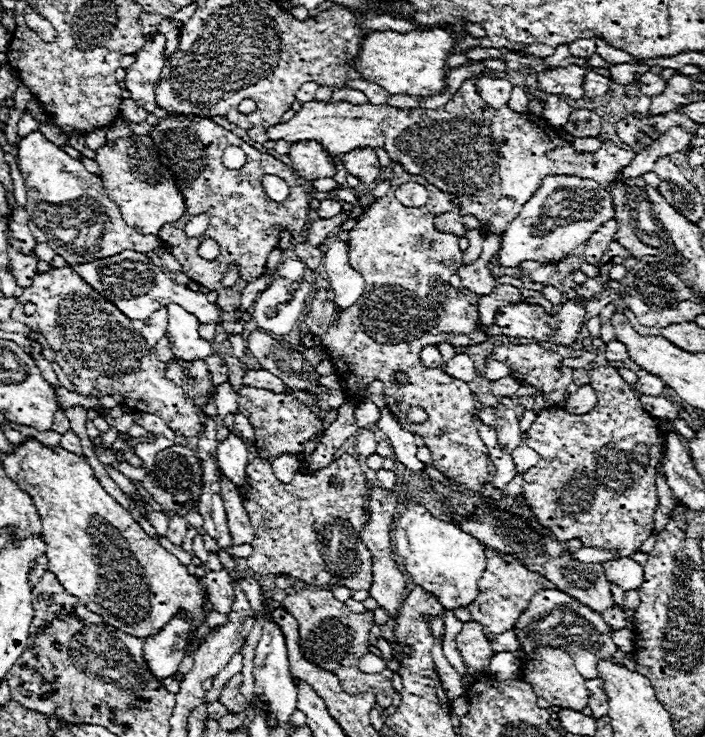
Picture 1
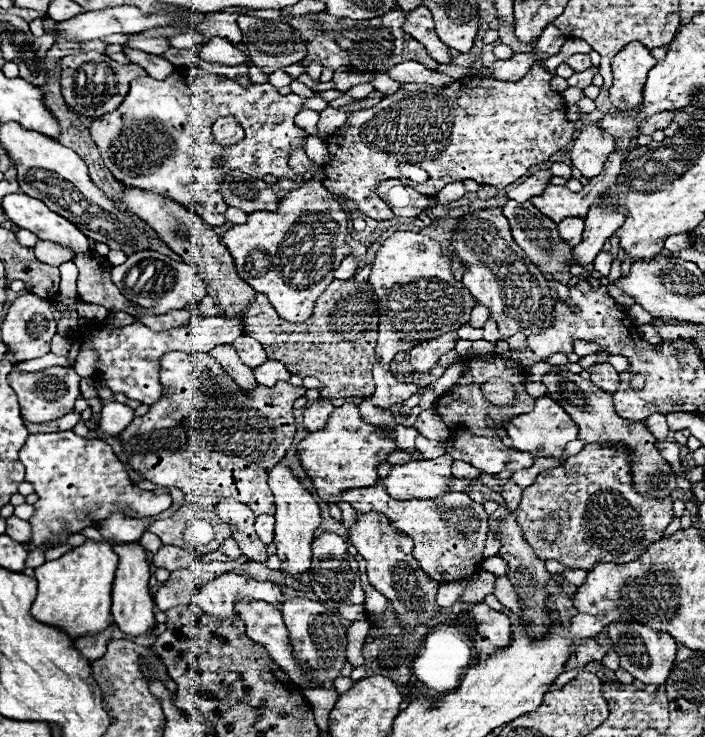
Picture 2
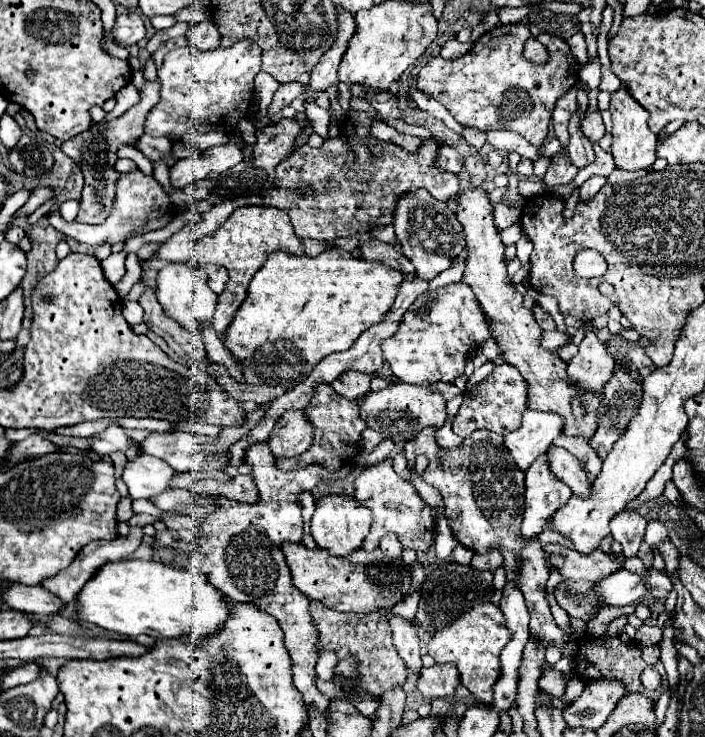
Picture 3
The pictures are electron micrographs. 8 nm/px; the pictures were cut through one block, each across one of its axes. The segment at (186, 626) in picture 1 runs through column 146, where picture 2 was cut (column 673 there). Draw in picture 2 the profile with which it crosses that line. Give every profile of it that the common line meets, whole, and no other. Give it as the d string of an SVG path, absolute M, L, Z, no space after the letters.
M612 622L608 626L608 634L610 634L610 640L614 642L614 650L618 652L620 656L620 666L624 670L628 670L636 680L644 682L644 684L664 684L672 666L674 666L674 660L676 660L676 640L666 634L666 632L660 632L660 630L652 630L648 626L642 626L642 624L636 624L636 622L624 622L622 628L618 628L618 622Z

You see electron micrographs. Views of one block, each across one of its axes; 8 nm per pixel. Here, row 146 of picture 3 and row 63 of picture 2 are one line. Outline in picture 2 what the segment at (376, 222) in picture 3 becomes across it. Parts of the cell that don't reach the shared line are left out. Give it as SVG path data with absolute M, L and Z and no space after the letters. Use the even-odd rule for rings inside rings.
M392 10L390 14L382 18L372 18L372 20L334 18L328 12L318 12L318 14L296 16L296 18L288 16L286 20L282 18L282 22L288 24L292 30L298 30L300 36L306 40L308 54L300 60L304 68L308 68L310 62L318 60L324 68L330 68L334 72L340 70L342 66L354 72L382 72L382 70L394 68L400 62L416 60L424 64L428 70L438 70L438 62L434 62L426 54L426 48L402 30L406 22L406 14L402 10ZM332 38L336 38L336 44L332 44Z

